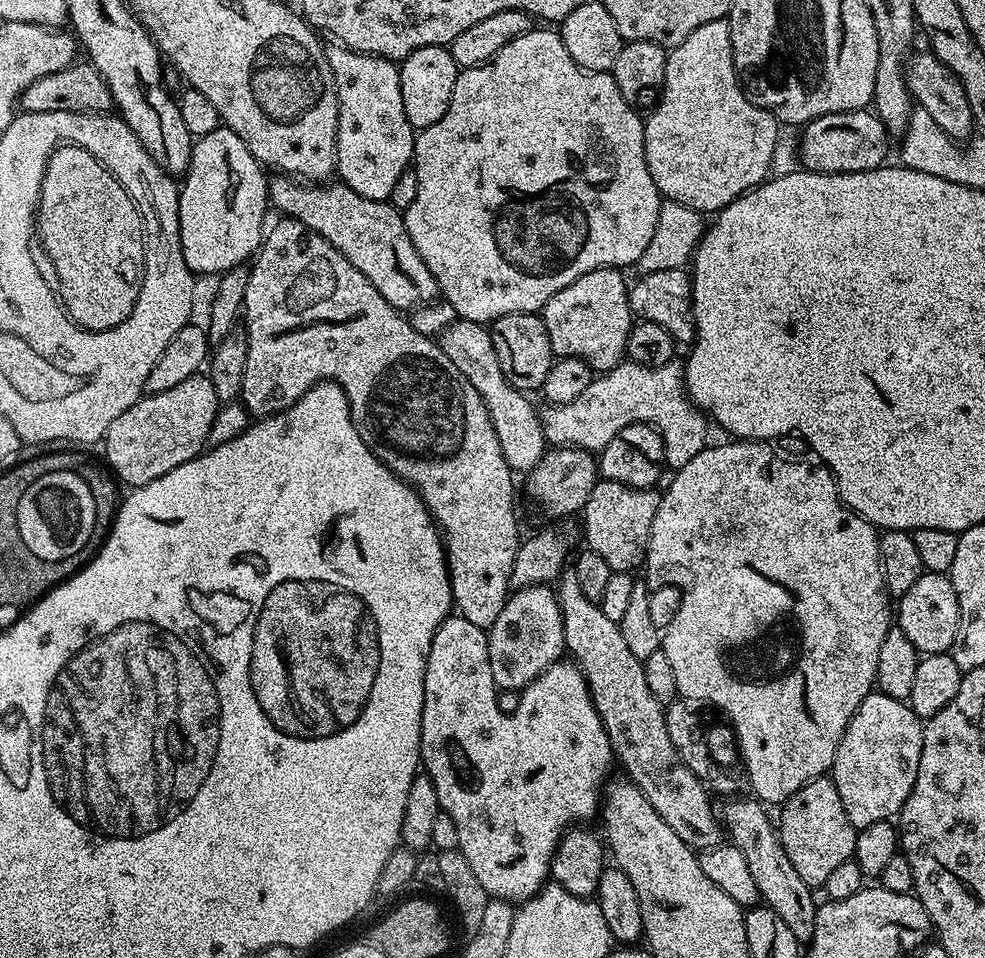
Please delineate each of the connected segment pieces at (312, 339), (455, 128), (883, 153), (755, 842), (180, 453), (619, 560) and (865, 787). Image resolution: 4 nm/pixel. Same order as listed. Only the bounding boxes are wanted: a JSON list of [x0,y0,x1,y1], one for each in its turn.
[[240,218,522,630],[403,27,662,326],[800,108,890,172],[722,798,818,942],[102,374,221,488],[582,479,661,572],[830,690,924,830]]

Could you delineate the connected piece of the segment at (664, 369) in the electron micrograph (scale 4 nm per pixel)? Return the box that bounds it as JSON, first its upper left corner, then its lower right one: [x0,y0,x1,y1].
[539,362,709,470]

